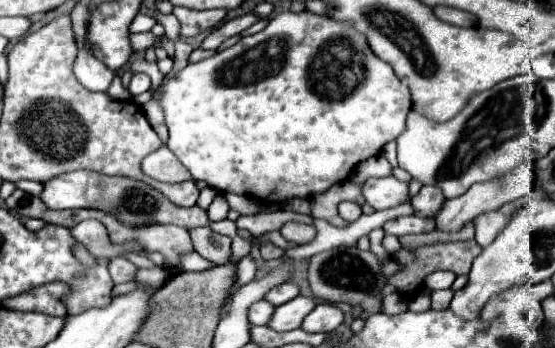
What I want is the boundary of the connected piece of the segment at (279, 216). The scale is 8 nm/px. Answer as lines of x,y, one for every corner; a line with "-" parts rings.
275,210
275,212
259,212
255,216
241,216
235,224
237,228
245,228
249,230
255,238
259,238
265,232
271,230
279,230
283,226
283,222
303,222
303,224
313,224
311,216
305,214
297,214
297,212
289,212
289,210

